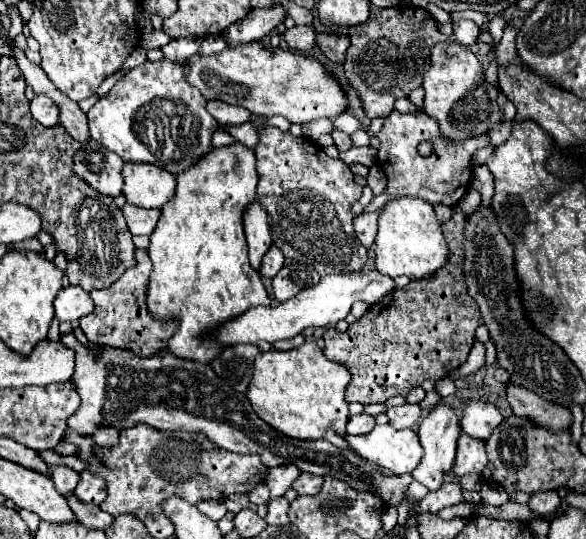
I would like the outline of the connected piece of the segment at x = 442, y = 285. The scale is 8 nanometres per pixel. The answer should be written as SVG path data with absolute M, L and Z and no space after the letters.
M455 206L453 212L453 218L443 224L443 236L447 238L451 250L449 262L435 276L427 278L435 278L437 288L427 284L427 280L413 282L411 288L393 290L391 294L383 296L379 304L371 306L373 310L379 308L381 312L367 312L363 318L353 322L347 332L325 328L325 356L329 360L345 362L353 374L353 380L345 392L347 402L383 404L391 396L407 396L411 388L421 386L427 378L439 380L449 376L449 364L451 372L455 372L467 360L475 340L475 330L483 318L479 316L479 306L475 300L467 296L467 284L463 280L465 216L459 206Z

